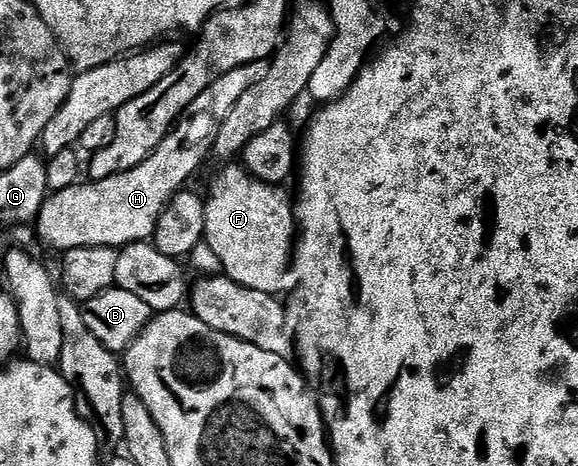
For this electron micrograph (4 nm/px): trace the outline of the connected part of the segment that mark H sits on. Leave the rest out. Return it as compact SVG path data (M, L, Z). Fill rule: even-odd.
M254 63L219 75L219 79L215 79L215 83L187 107L160 147L147 155L139 167L131 167L131 171L123 171L123 175L111 175L111 179L78 183L58 193L50 192L35 222L40 244L50 245L58 251L100 245L120 250L136 241L149 241L169 202L190 184L188 181L200 171L201 164L208 157L210 159L220 125L235 103L265 72L264 64Z

